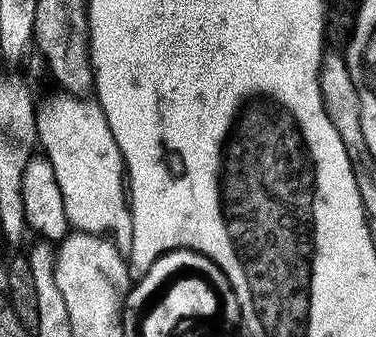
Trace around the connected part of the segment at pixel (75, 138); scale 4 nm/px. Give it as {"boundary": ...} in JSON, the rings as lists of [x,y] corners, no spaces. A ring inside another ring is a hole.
{"boundary":[[[56,93],[38,103],[35,129],[38,145],[56,173],[65,212],[69,216],[95,214],[97,225],[109,226],[110,235],[130,244],[134,228],[129,194],[125,189],[125,167],[117,140],[113,140],[113,132],[109,132],[105,112],[98,101],[90,97]]]}

